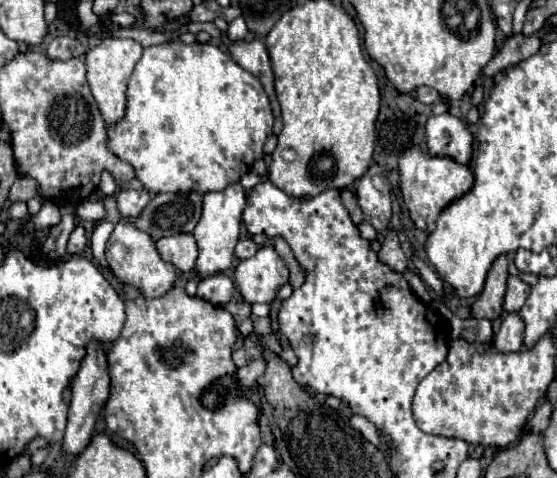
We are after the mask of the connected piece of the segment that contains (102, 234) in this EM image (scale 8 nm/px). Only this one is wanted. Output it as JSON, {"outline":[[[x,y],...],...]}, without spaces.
{"outline":[[[100,221],[92,233],[92,253],[96,257],[96,261],[100,265],[106,265],[106,257],[104,257],[104,251],[106,251],[106,241],[110,237],[114,229],[114,223],[112,221]]]}

